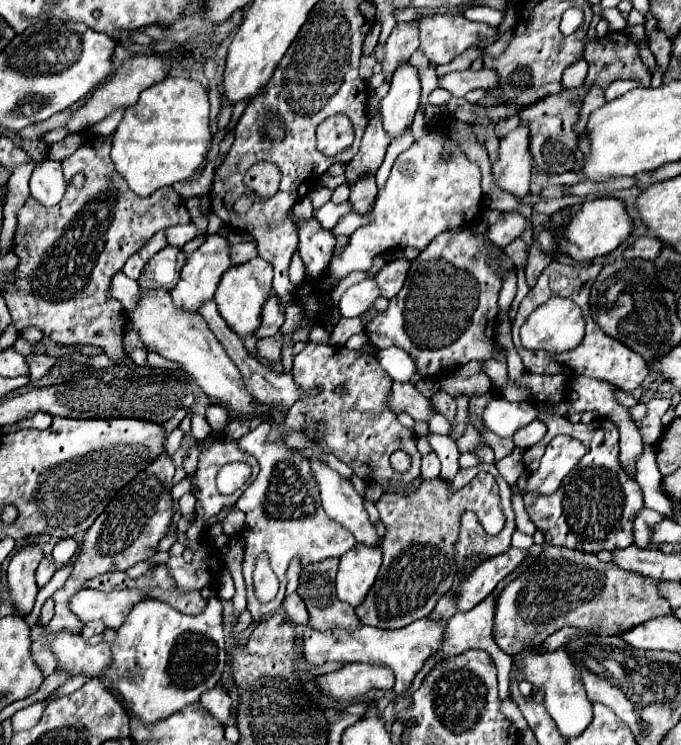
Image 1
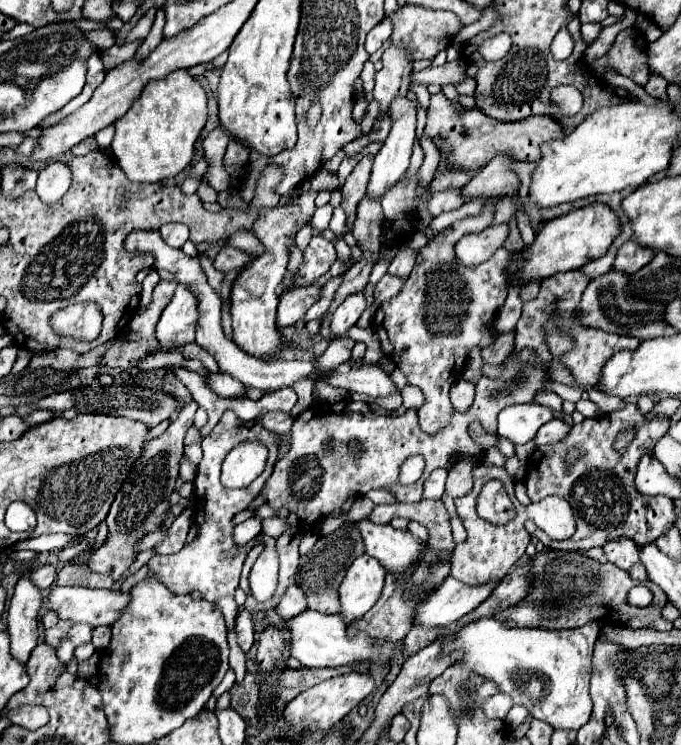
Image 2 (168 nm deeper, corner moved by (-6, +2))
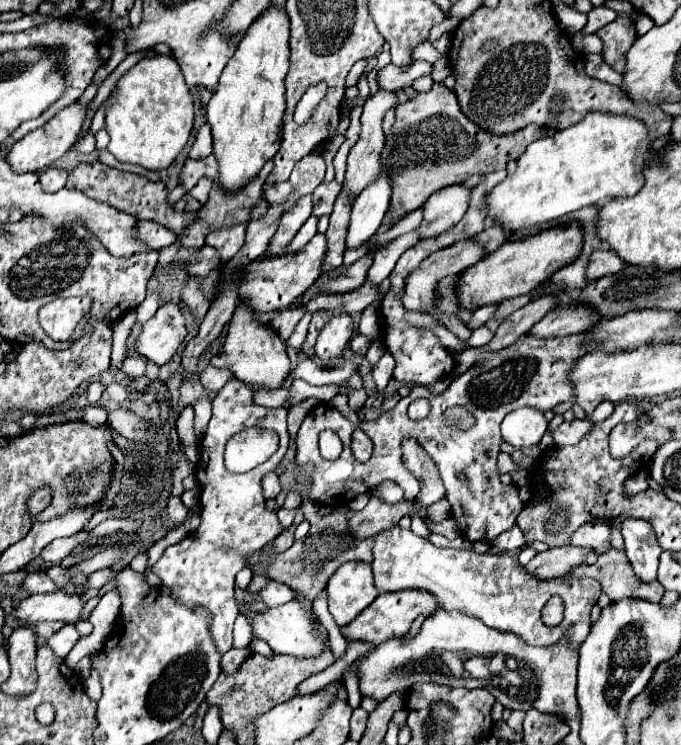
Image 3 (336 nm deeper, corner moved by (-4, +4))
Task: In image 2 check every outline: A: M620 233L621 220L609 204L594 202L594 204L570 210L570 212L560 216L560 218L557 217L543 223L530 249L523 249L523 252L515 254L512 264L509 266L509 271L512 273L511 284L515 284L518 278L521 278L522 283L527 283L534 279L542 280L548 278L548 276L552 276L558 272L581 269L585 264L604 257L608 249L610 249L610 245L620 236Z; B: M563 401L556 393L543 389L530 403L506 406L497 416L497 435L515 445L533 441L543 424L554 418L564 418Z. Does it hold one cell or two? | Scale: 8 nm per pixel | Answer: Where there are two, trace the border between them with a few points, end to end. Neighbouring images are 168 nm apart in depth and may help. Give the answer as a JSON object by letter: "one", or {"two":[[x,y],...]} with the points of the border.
{"A":"one","B":{"two":[[533,402],[547,405],[553,411],[554,417]]}}

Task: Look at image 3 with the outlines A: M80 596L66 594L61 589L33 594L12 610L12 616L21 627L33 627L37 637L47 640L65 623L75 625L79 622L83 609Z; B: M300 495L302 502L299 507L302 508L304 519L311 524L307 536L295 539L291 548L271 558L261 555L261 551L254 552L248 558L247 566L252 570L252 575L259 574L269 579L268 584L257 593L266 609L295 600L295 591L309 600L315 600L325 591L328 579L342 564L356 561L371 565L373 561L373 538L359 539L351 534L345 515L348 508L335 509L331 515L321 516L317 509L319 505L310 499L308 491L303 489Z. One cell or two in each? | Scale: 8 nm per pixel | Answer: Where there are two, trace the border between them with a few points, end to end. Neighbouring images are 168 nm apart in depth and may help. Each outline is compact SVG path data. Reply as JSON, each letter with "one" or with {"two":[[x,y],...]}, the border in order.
{"A":{"two":[[64,623],[61,620],[41,620],[33,627]]},"B":{"two":[[269,580],[275,579],[286,583],[294,591]]}}

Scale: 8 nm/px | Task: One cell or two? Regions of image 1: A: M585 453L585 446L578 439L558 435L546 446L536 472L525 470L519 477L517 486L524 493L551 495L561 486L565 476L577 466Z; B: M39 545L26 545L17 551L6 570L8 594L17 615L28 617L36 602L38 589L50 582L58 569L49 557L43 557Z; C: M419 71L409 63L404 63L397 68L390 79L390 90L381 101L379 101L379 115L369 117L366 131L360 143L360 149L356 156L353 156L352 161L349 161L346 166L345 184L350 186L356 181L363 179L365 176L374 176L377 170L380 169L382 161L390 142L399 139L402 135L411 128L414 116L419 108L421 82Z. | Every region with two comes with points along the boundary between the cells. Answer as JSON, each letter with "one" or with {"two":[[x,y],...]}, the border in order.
{"A":"one","B":{"two":[[43,557],[34,571],[35,584],[38,588]]},"C":{"two":[[380,114],[380,123],[390,141]]}}

